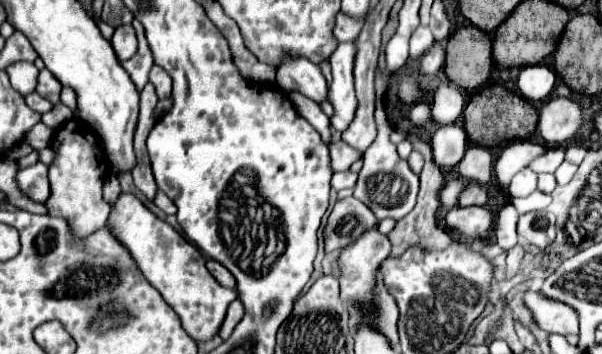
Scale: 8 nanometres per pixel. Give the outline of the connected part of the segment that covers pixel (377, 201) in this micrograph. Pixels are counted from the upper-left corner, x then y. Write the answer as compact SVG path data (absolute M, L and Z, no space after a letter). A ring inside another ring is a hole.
M379 69L376 72L375 79L375 121L377 126L377 138L375 142L367 148L365 156L363 156L363 168L359 172L359 180L355 184L355 198L361 200L365 206L369 206L373 210L373 214L377 216L377 220L385 220L385 218L393 218L393 220L401 220L405 214L409 214L415 206L417 200L417 190L419 190L419 176L409 168L407 160L397 156L395 144L390 140L390 134L393 129L390 126L384 104L385 83Z

